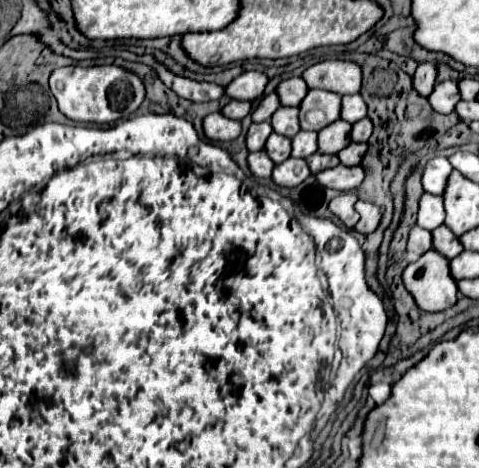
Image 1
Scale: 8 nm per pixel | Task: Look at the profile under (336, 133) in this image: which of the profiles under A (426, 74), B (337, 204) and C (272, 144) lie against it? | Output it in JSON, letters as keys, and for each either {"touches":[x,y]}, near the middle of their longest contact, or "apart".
{"A":"apart","B":"apart","C":"apart"}

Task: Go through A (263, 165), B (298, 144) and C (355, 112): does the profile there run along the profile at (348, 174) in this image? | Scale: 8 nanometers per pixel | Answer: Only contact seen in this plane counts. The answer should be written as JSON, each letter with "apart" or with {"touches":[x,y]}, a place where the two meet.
{"A":"apart","B":"apart","C":"apart"}

